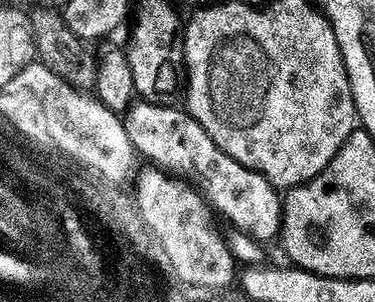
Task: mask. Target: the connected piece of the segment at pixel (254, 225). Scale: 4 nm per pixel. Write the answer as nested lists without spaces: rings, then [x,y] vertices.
[[[140,101],[140,104],[126,115],[126,126],[130,141],[136,147],[137,156],[149,159],[160,167],[168,167],[172,175],[193,183],[195,189],[208,201],[213,212],[225,215],[238,230],[260,243],[268,243],[271,239],[279,240],[284,225],[285,204],[282,202],[282,195],[277,188],[273,187],[264,176],[257,171],[251,171],[234,161],[225,153],[220,146],[212,139],[207,129],[201,125],[195,117],[184,111],[175,111],[175,106],[161,105],[156,101]]]

